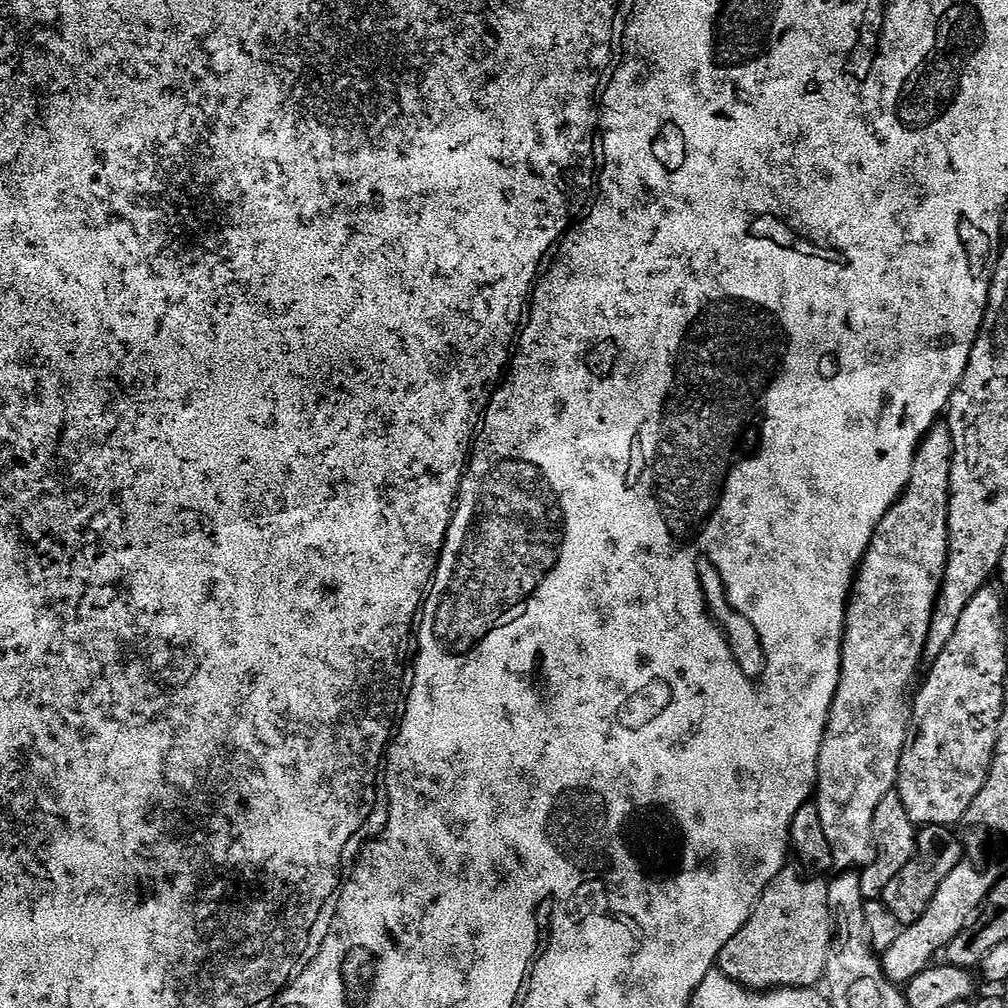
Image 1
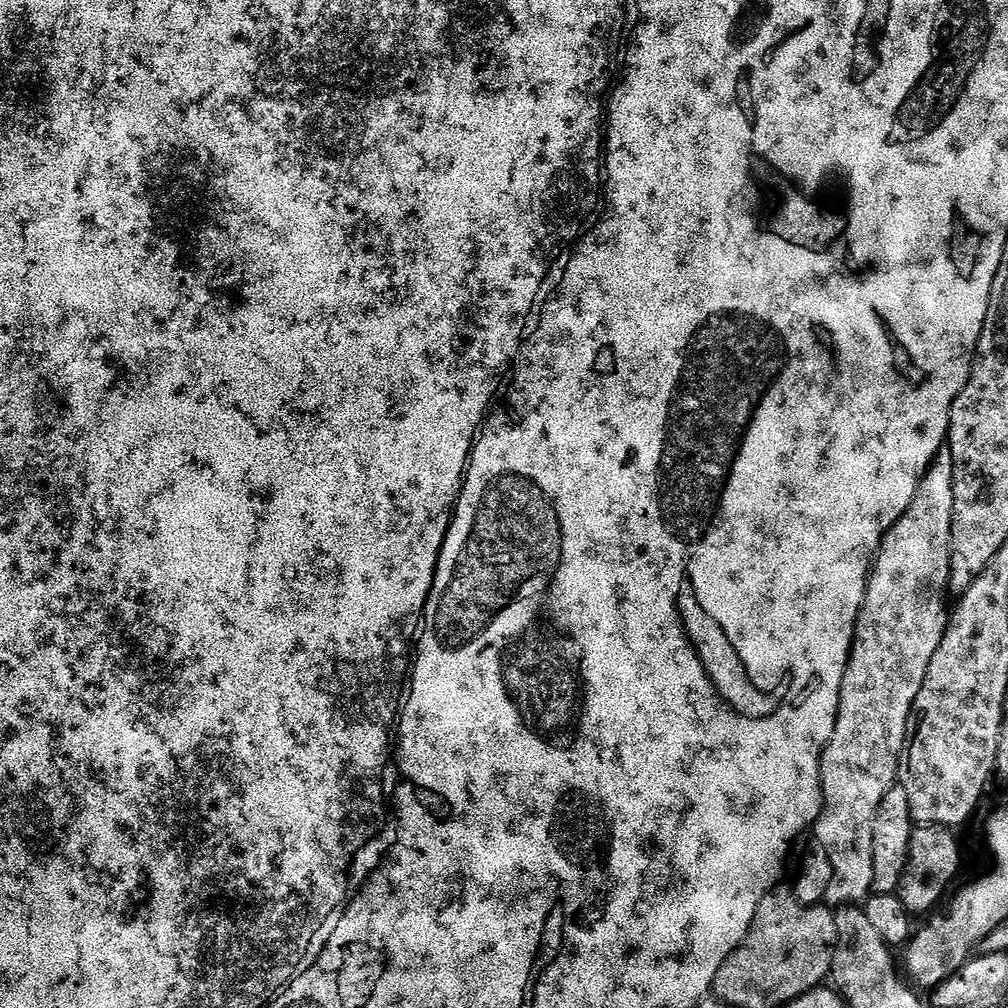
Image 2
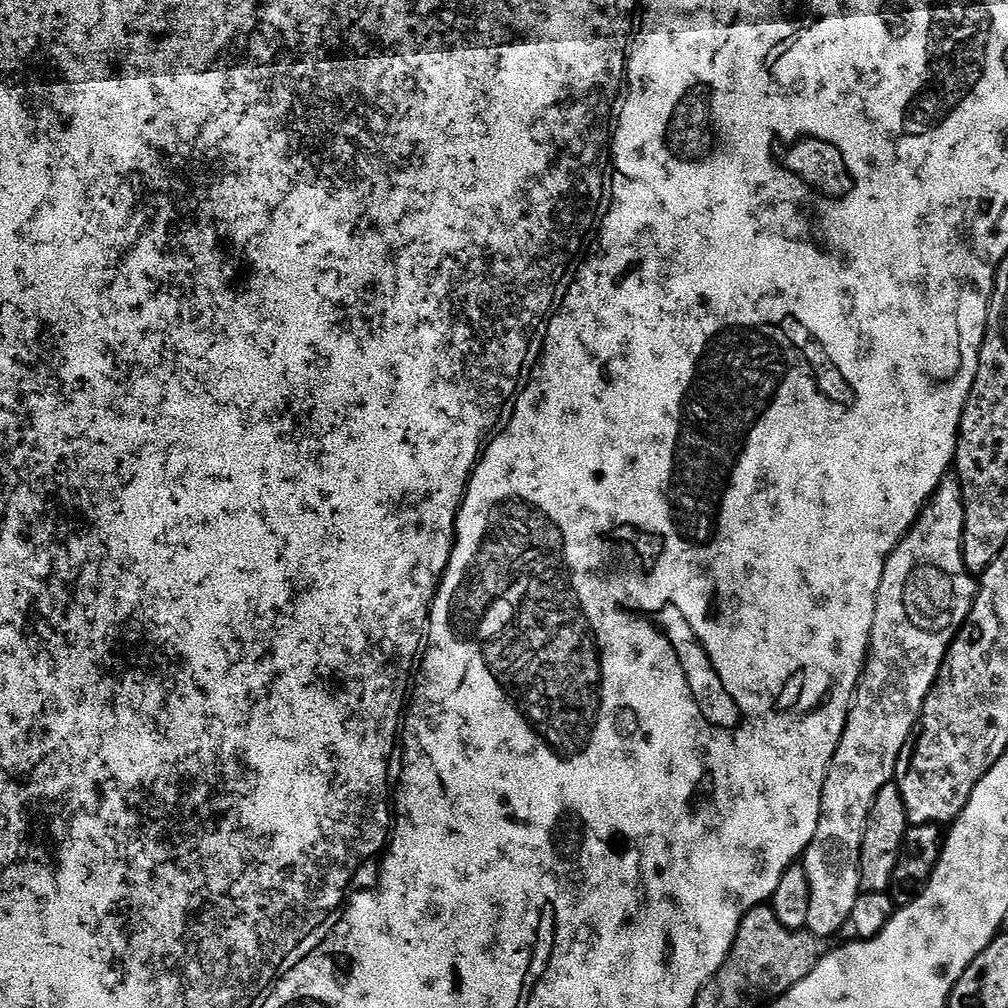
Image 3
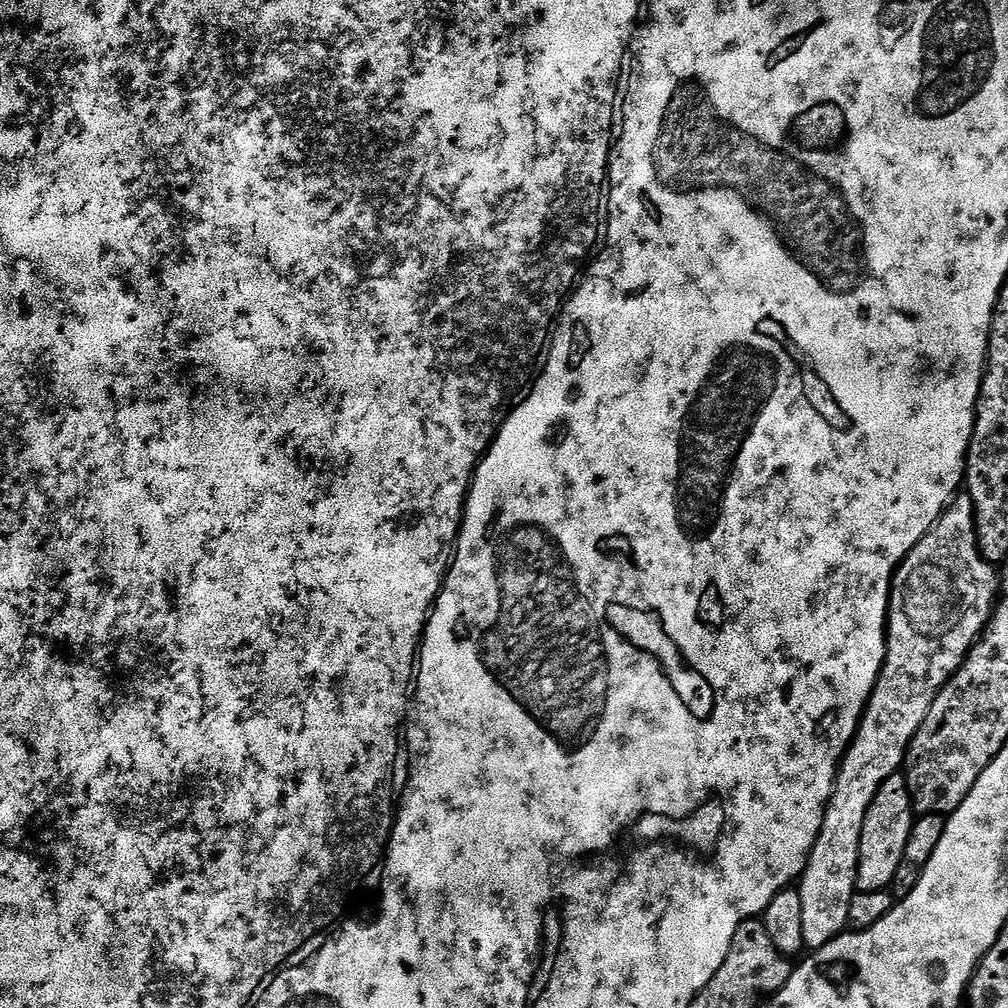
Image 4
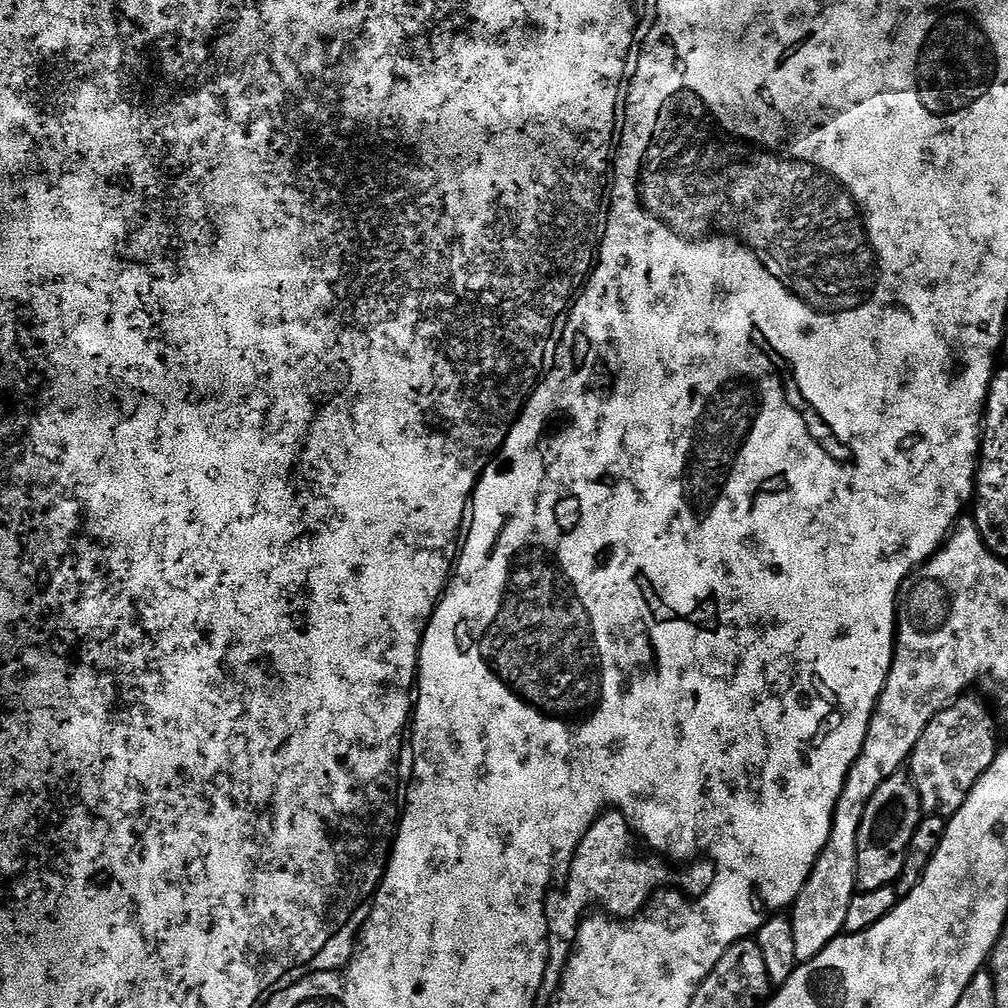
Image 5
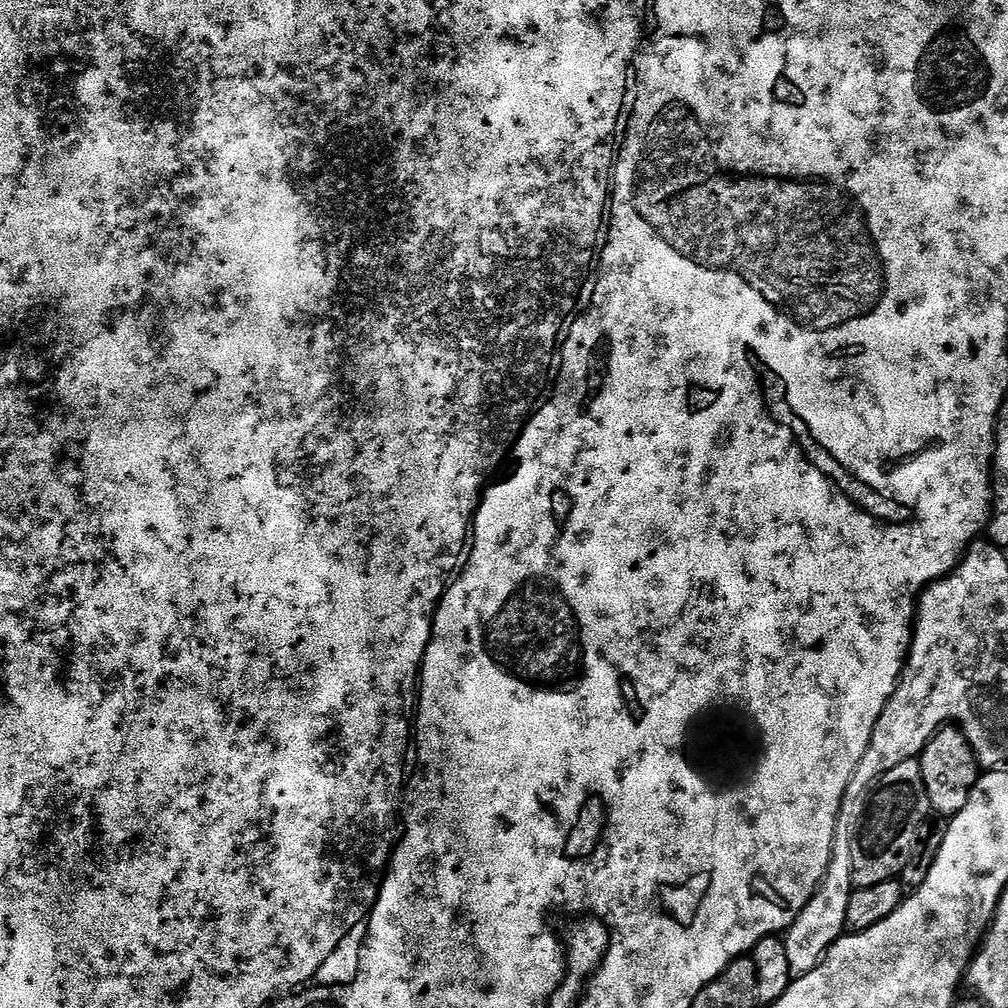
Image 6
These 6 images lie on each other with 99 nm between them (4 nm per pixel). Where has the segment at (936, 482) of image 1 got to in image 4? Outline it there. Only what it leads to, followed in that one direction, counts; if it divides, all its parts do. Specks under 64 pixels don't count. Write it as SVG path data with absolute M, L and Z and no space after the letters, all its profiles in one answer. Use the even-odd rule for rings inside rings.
M967 494L957 495L948 505L940 520L928 531L926 538L906 554L906 558L896 569L892 578L892 593L888 599L888 645L878 682L868 699L864 716L856 731L852 744L844 752L840 768L836 772L836 785L828 808L824 811L824 821L804 875L798 881L798 891L802 898L802 938L804 947L815 950L826 946L848 928L850 902L856 895L856 875L858 874L858 854L862 838L862 822L866 822L866 810L874 802L874 794L891 776L903 769L904 756L908 753L918 726L930 714L934 698L946 686L946 682L962 666L966 654L974 646L976 639L984 633L988 619L998 595L998 572L980 557L980 547L976 541L976 519L972 499Z

